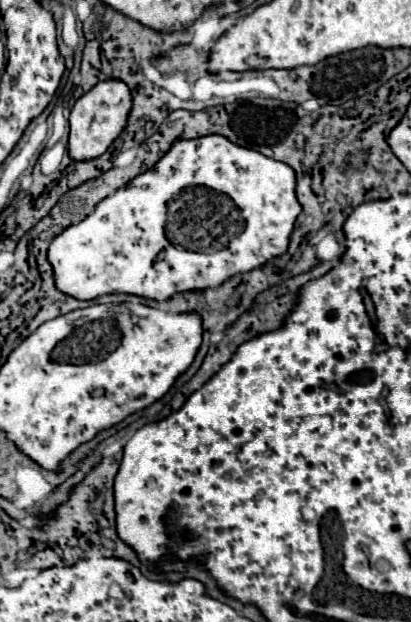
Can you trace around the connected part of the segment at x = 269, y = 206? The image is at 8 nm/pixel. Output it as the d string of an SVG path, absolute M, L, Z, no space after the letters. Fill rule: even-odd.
M208 134L208 136L192 138L192 140L178 138L172 144L172 148L150 170L138 174L124 188L116 190L114 194L110 194L102 202L98 202L94 212L90 216L86 216L82 222L72 224L62 234L58 234L48 248L48 262L54 272L56 288L76 300L94 300L94 298L108 296L114 292L122 292L122 294L134 294L134 296L150 298L150 300L158 300L158 302L168 302L168 300L172 300L172 296L176 296L180 292L218 288L226 280L230 280L232 276L236 276L240 272L252 272L254 268L266 264L268 260L282 256L288 250L290 234L294 230L294 222L300 212L302 212L302 206L296 198L296 174L288 164L272 160L256 150L238 146L220 134Z

